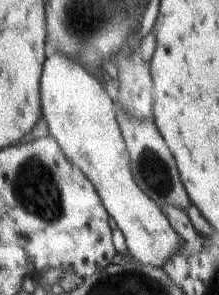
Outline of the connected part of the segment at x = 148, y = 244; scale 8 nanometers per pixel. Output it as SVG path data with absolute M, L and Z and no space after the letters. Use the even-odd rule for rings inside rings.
M57 52L44 61L40 81L40 102L42 117L49 125L49 136L55 138L64 156L91 180L103 207L109 217L117 223L116 228L123 234L129 257L145 265L163 267L174 253L178 253L179 246L182 244L158 205L139 189L132 178L130 157L114 112L115 101L112 91L105 90L101 86L101 81L91 73Z

